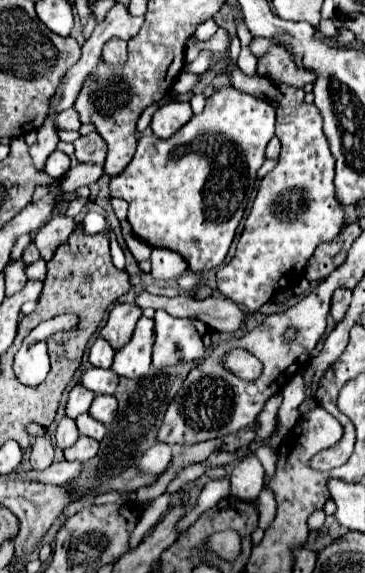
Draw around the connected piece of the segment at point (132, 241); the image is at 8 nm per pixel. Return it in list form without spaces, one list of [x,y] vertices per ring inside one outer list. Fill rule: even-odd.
[[[123,220],[121,222],[121,234],[125,238],[125,244],[129,246],[129,252],[133,254],[133,258],[137,262],[143,262],[143,260],[149,260],[149,254],[151,254],[151,246],[147,246],[145,242],[141,242],[129,228],[129,222]]]

